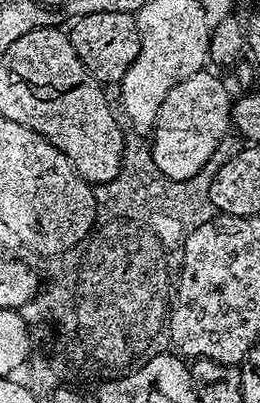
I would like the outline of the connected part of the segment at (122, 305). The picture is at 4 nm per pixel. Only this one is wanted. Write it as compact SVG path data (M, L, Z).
M134 131L129 132L124 139L123 145L123 163L120 164L119 174L112 181L101 182L93 188L95 195L95 210L96 217L92 224L92 229L86 237L79 241L74 248L66 250L66 252L59 254L55 258L56 261L48 269L48 277L46 273L46 284L43 286L41 292L36 294L36 297L32 300L28 300L20 310L24 320L31 326L36 325L50 325L54 319L60 323L66 339L70 339L74 345L84 345L86 349L93 349L96 354L108 362L119 362L128 360L129 354L135 350L140 349L141 345L144 345L148 341L148 337L151 337L152 333L155 333L157 326L161 322L161 314L170 309L170 302L173 300L173 296L168 293L168 277L172 277L172 273L175 273L178 277L180 275L180 267L183 265L184 260L180 258L180 248L185 247L186 239L190 237L202 226L203 223L209 222L214 216L217 216L216 208L210 201L210 185L214 181L215 175L218 175L219 168L223 165L230 163L235 156L239 155L244 148L243 138L236 133L227 133L224 137L213 144L209 155L205 158L204 164L192 177L188 179L175 179L167 176L161 171L157 164L153 161L151 142L147 136L138 134Z

